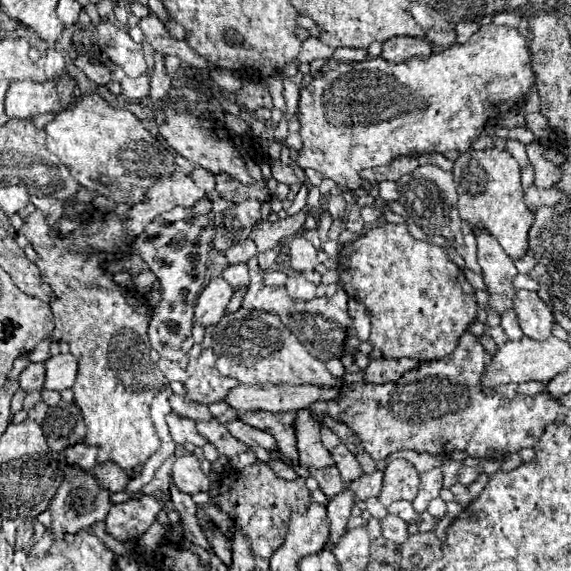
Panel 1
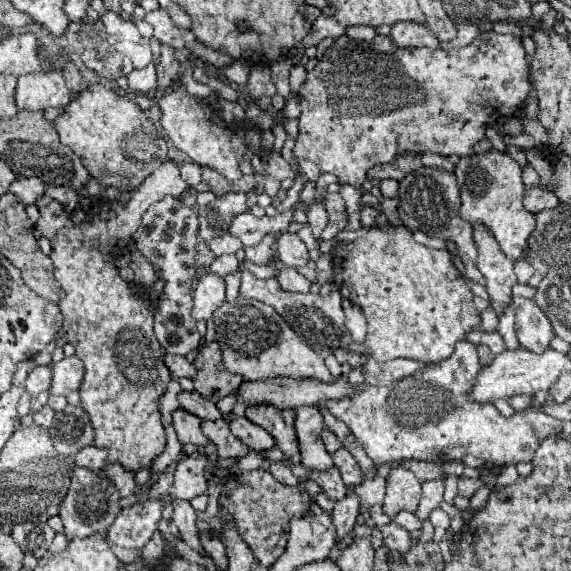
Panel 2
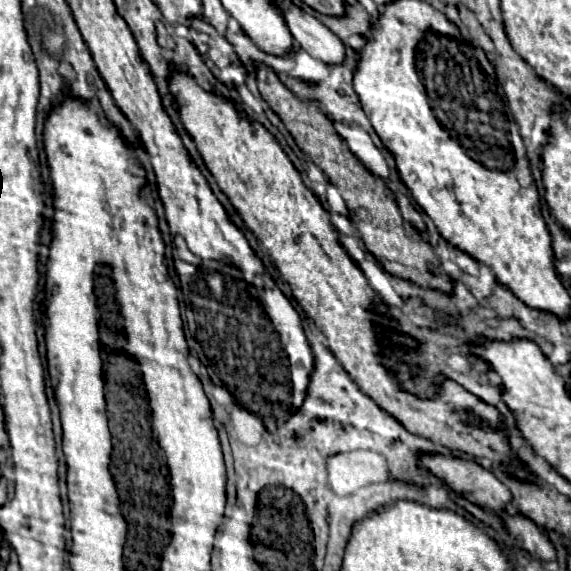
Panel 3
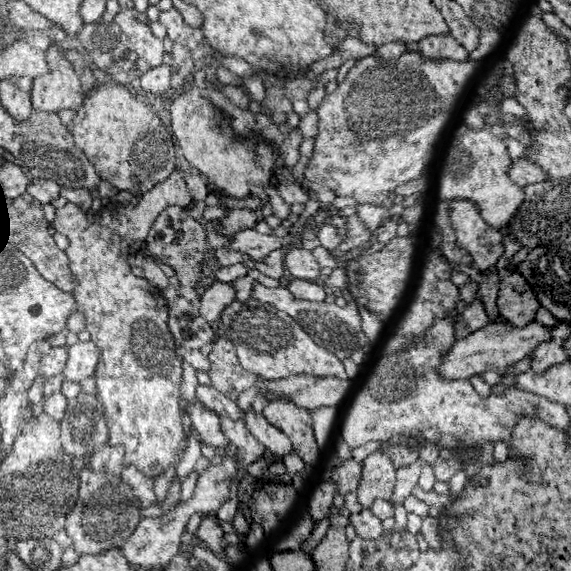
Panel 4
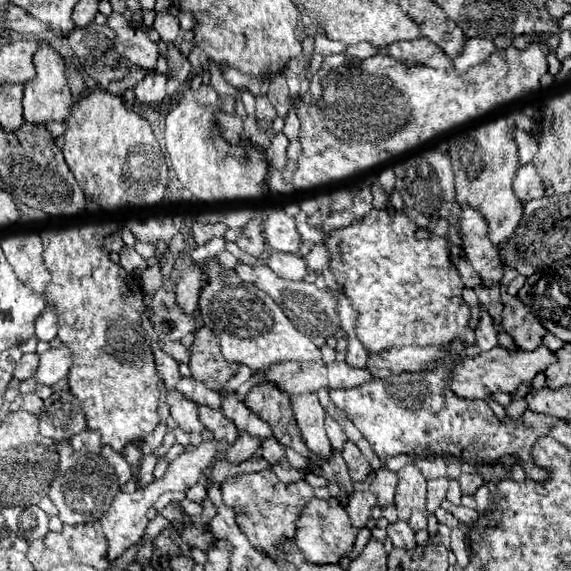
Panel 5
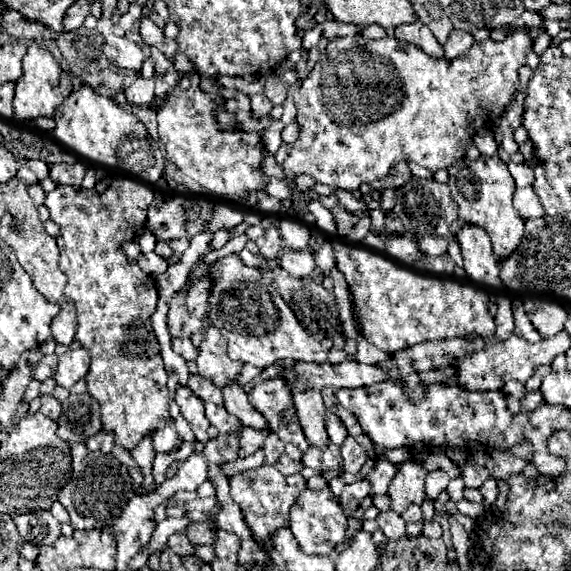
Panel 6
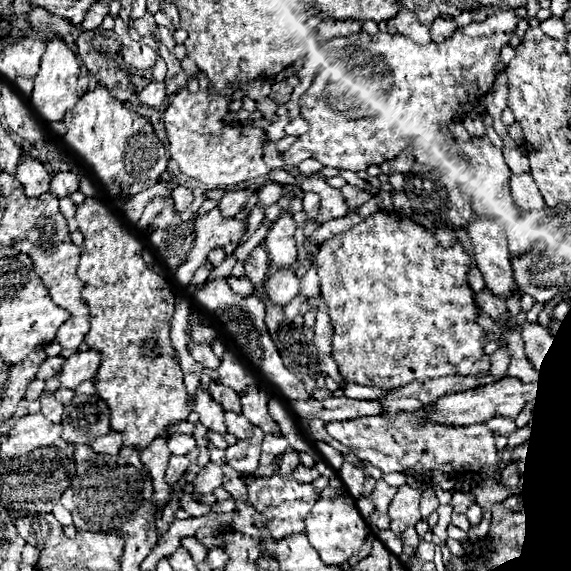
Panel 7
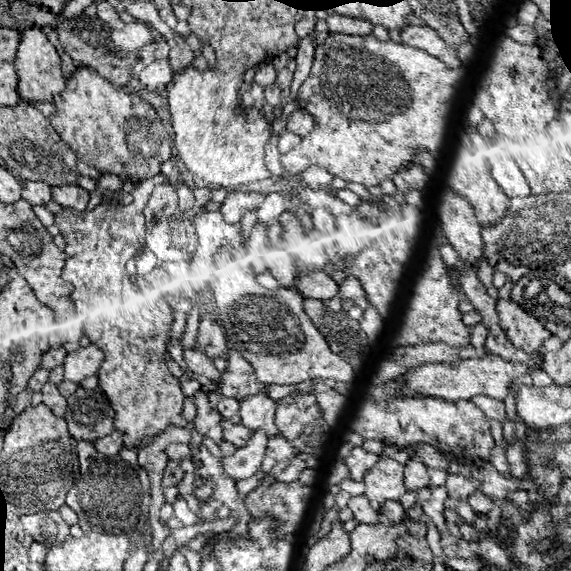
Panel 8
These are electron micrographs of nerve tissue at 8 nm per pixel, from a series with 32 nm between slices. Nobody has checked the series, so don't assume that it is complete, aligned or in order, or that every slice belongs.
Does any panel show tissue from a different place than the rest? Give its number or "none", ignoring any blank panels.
3

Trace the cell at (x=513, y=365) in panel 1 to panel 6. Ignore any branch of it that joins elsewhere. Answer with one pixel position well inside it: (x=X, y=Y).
(x=494, y=365)

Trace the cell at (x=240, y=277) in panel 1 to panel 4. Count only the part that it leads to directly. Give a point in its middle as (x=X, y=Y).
(x=231, y=274)

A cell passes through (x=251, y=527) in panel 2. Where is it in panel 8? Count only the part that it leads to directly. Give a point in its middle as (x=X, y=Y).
(x=291, y=503)

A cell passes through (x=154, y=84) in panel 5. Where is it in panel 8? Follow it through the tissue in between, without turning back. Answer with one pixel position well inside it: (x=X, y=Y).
(x=158, y=75)

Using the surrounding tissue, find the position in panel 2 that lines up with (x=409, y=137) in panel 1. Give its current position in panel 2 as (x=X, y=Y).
(x=414, y=134)

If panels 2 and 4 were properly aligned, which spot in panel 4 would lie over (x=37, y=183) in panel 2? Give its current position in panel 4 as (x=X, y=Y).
(x=53, y=186)

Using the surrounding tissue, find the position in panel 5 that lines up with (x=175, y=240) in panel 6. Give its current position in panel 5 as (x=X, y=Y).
(x=155, y=237)

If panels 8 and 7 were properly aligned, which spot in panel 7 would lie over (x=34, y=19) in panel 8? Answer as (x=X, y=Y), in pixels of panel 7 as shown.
(x=59, y=27)

